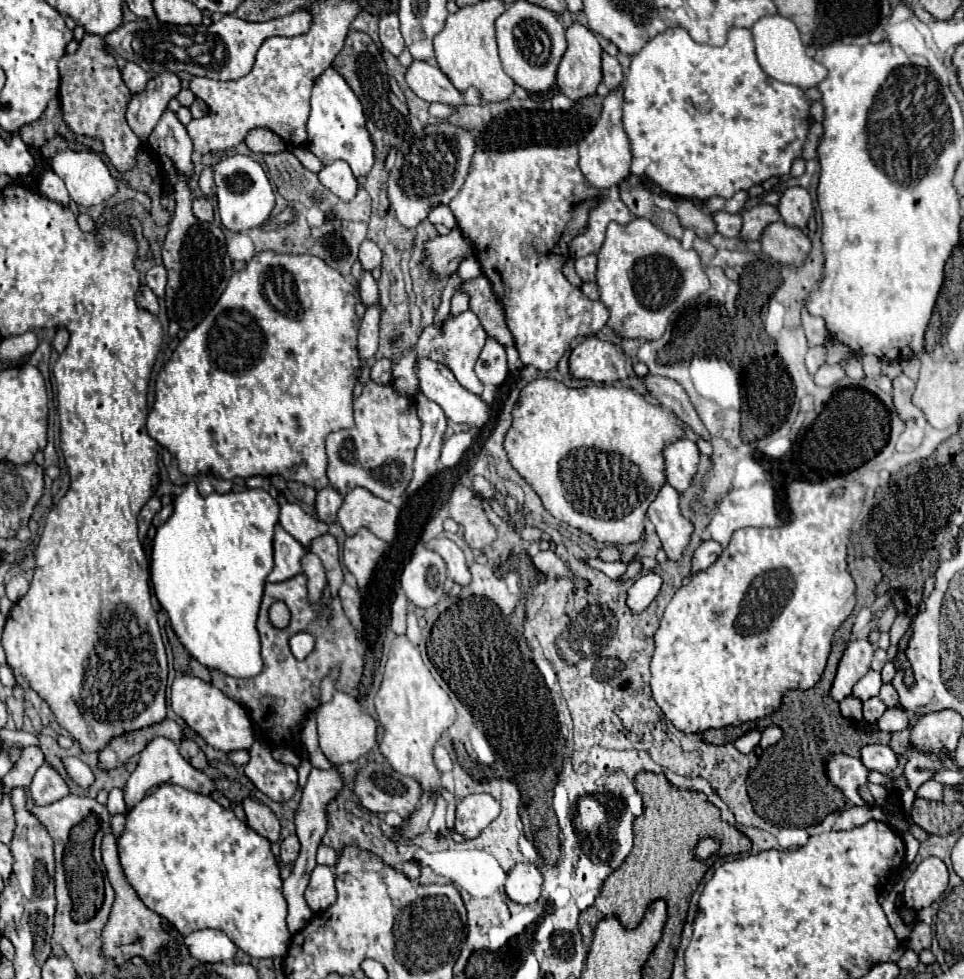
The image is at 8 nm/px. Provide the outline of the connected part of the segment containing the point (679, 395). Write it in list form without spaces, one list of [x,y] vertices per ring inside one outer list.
[[[646,375],[646,387],[648,391],[660,401],[662,407],[666,407],[668,411],[672,411],[678,419],[682,419],[688,427],[692,427],[692,431],[710,441],[710,433],[706,431],[706,427],[702,425],[694,405],[690,403],[686,391],[672,379],[666,379],[666,377],[656,377],[656,375]]]

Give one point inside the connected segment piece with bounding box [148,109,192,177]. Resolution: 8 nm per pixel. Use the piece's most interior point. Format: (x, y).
(169, 137)

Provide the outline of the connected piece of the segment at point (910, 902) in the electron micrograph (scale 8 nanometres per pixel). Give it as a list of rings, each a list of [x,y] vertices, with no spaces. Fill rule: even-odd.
[[[938,857],[924,859],[904,887],[904,901],[912,909],[930,907],[948,887],[948,869]]]

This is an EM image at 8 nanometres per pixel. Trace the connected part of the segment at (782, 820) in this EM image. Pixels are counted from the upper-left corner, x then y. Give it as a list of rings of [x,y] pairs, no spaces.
[[[864,557],[858,559],[854,563],[848,565],[854,581],[856,581],[856,597],[858,597],[858,607],[854,609],[854,615],[850,615],[840,629],[834,633],[834,641],[832,641],[832,653],[828,657],[828,665],[824,669],[822,679],[810,689],[810,691],[788,691],[782,699],[782,705],[778,711],[774,711],[772,715],[766,715],[762,719],[756,719],[752,723],[742,723],[742,725],[734,725],[734,727],[724,727],[724,729],[712,729],[712,731],[704,731],[702,737],[706,743],[714,743],[714,745],[724,745],[724,743],[732,743],[736,741],[740,735],[748,733],[750,729],[760,729],[764,731],[770,725],[780,725],[784,729],[784,737],[774,745],[764,750],[758,758],[758,765],[752,769],[746,779],[746,789],[750,795],[750,801],[754,805],[754,811],[770,825],[776,827],[810,827],[816,825],[820,821],[824,821],[828,817],[828,813],[834,813],[834,809],[842,809],[847,799],[844,793],[834,787],[826,773],[824,773],[824,757],[828,757],[830,753],[860,753],[860,747],[868,745],[868,743],[888,743],[890,741],[890,733],[862,733],[860,725],[844,719],[840,715],[840,707],[834,699],[830,699],[830,685],[838,667],[838,661],[848,645],[850,639],[850,631],[856,619],[856,613],[860,607],[872,605],[870,601],[876,599],[874,589],[876,583],[882,579],[880,567],[874,559]]]

